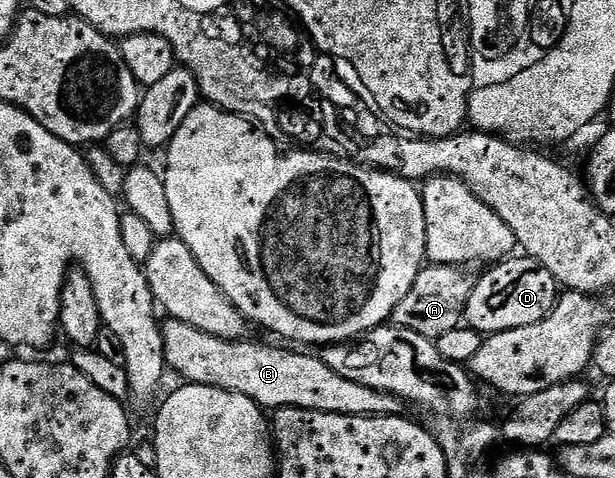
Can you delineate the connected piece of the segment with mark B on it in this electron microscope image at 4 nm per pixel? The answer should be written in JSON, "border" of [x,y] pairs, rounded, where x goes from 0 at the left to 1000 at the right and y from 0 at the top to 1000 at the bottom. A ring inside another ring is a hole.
{"border":[[[276,667],[267,669],[262,686],[272,762],[298,787],[299,799],[390,822],[426,847],[429,858],[514,856],[582,872],[620,872],[657,862],[657,841],[637,822],[621,822],[607,810],[574,801],[574,793],[554,793],[554,785],[528,768],[517,745],[498,747],[493,738],[446,730],[441,722],[420,722],[407,709],[367,713]]]}

